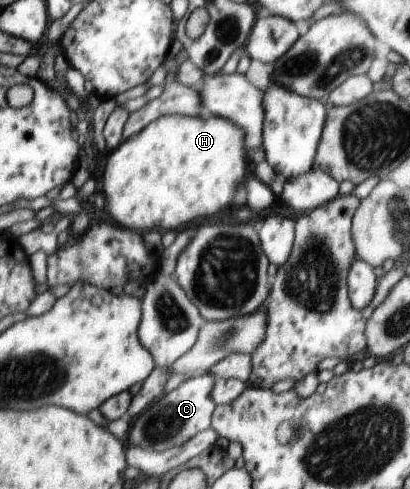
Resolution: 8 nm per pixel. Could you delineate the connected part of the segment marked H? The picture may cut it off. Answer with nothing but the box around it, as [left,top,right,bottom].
[99,113,246,234]

